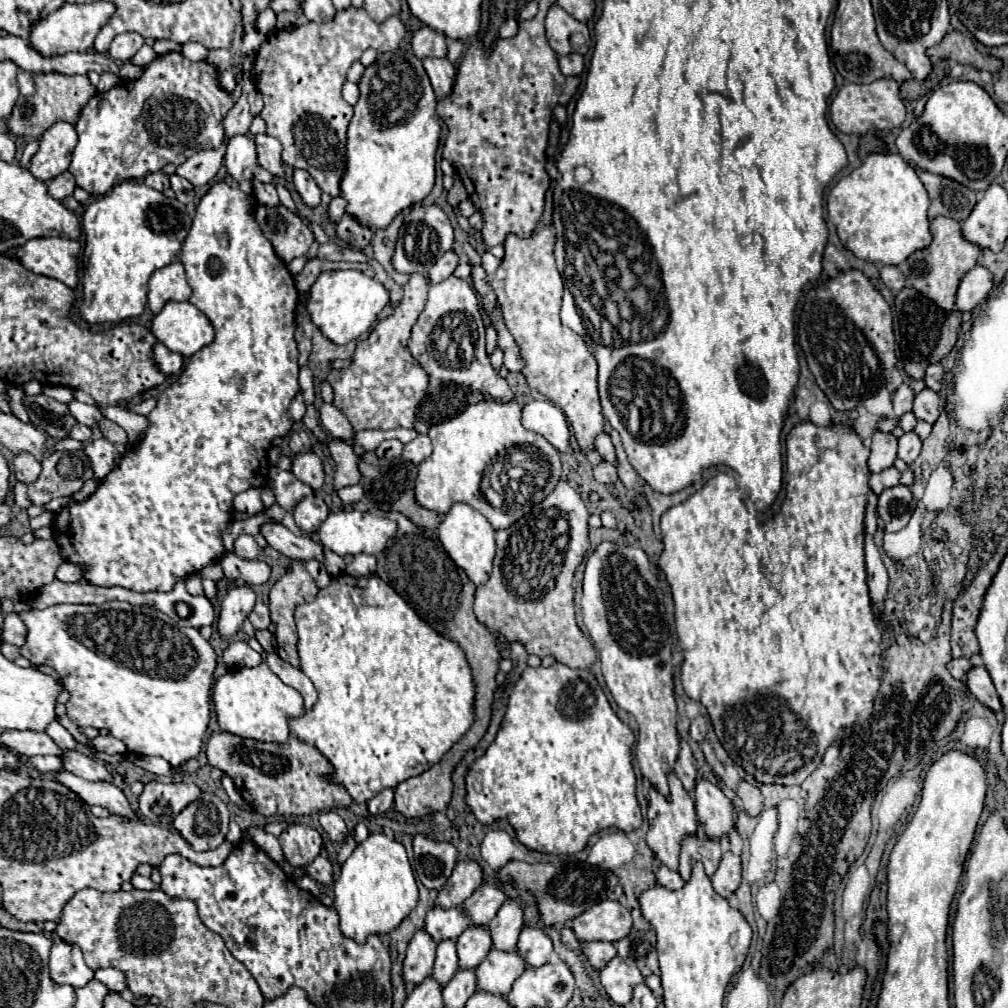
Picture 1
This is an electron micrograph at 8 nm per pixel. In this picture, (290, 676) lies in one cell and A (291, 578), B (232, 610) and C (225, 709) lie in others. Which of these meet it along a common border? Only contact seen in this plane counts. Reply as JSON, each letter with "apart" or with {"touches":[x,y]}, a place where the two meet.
{"A":{"touches":[285,661]},"B":"apart","C":{"touches":[286,684]}}

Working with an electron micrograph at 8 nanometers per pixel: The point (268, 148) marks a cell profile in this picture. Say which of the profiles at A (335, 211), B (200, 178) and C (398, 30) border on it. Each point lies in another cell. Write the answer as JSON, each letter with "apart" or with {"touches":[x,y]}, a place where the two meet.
{"A":"apart","B":"apart","C":{"touches":[280,145]}}

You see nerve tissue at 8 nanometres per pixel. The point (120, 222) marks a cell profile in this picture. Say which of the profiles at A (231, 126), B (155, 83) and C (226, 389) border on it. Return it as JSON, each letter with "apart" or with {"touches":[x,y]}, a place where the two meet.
{"A":"apart","B":{"touches":[116,184]},"C":{"touches":[186,235]}}

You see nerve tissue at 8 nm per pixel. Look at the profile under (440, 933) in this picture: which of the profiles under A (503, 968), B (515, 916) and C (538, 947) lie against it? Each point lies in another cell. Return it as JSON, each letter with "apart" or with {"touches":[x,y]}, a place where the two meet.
{"A":"apart","B":"apart","C":"apart"}

